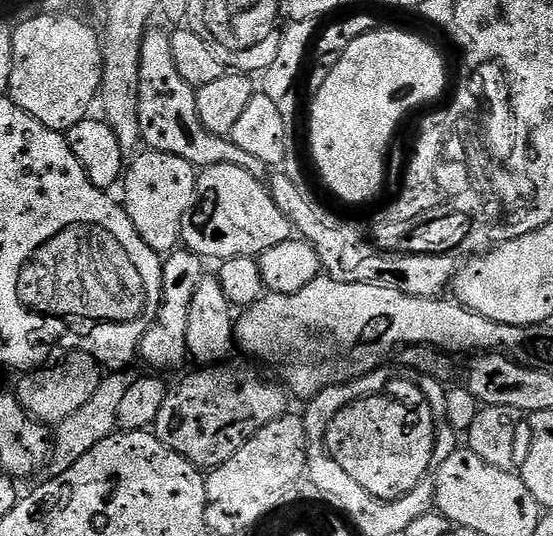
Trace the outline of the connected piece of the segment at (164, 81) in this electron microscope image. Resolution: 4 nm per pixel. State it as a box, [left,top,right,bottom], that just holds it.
[139,29,269,179]

